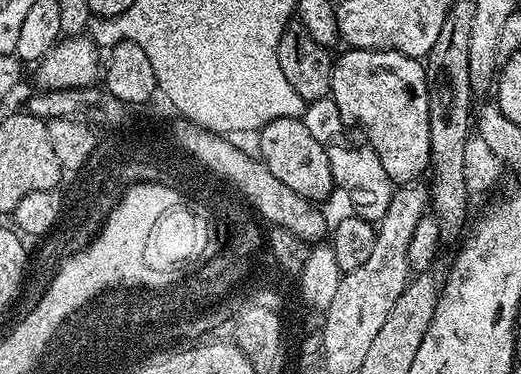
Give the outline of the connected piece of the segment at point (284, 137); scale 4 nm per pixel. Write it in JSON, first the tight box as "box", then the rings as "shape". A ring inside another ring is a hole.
{"box":[259,116,335,202],"shape":[[[292,116],[272,120],[260,129],[260,136],[259,159],[266,164],[268,170],[280,176],[280,182],[291,186],[295,194],[314,202],[322,202],[321,200],[327,199],[332,192],[335,192],[327,150],[323,150],[323,146],[319,146],[315,138],[311,138],[311,130],[307,130],[304,119]]]}

